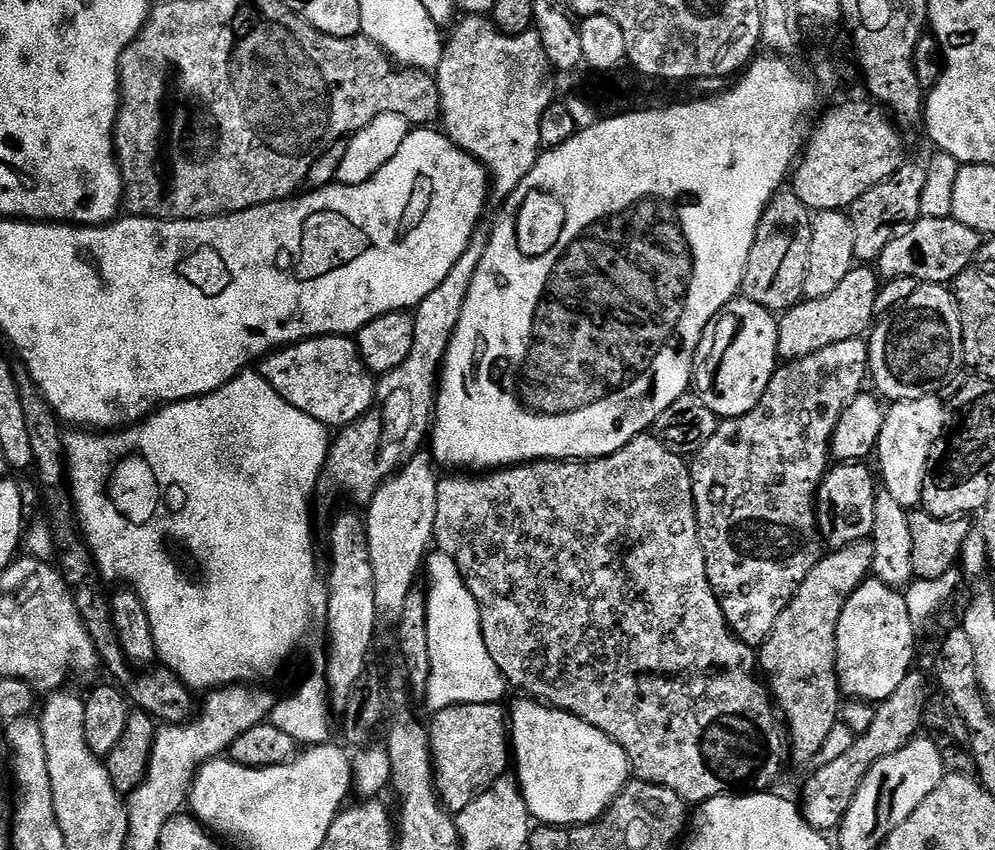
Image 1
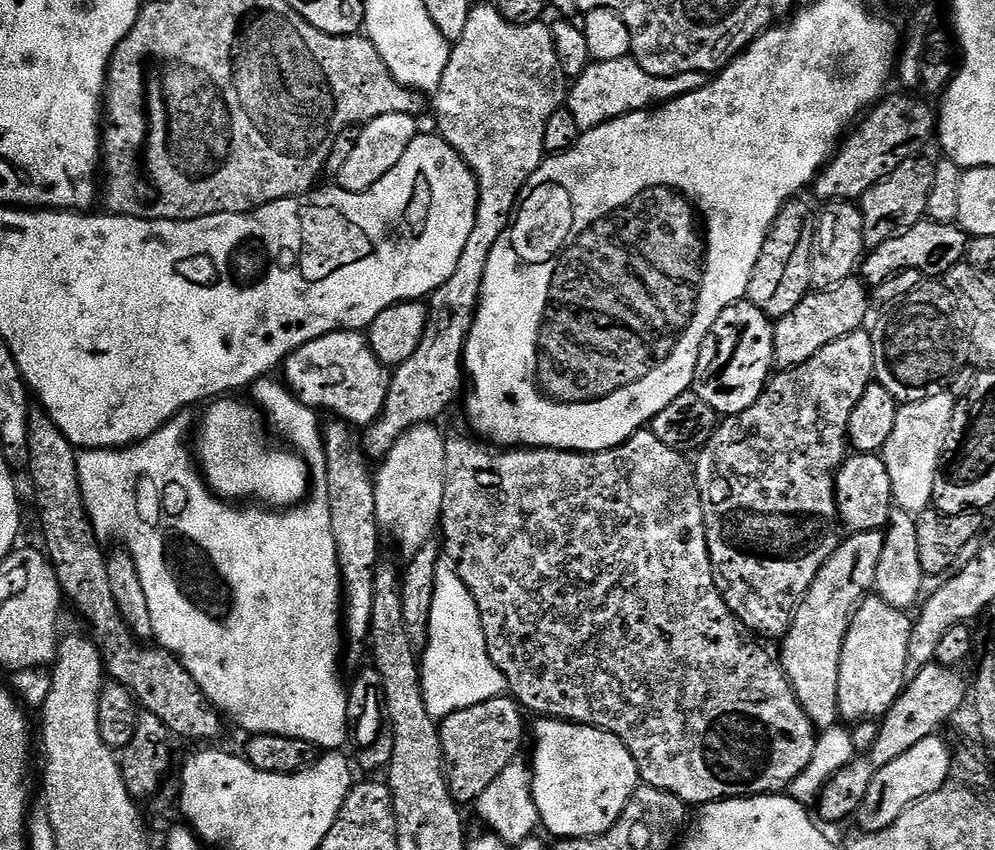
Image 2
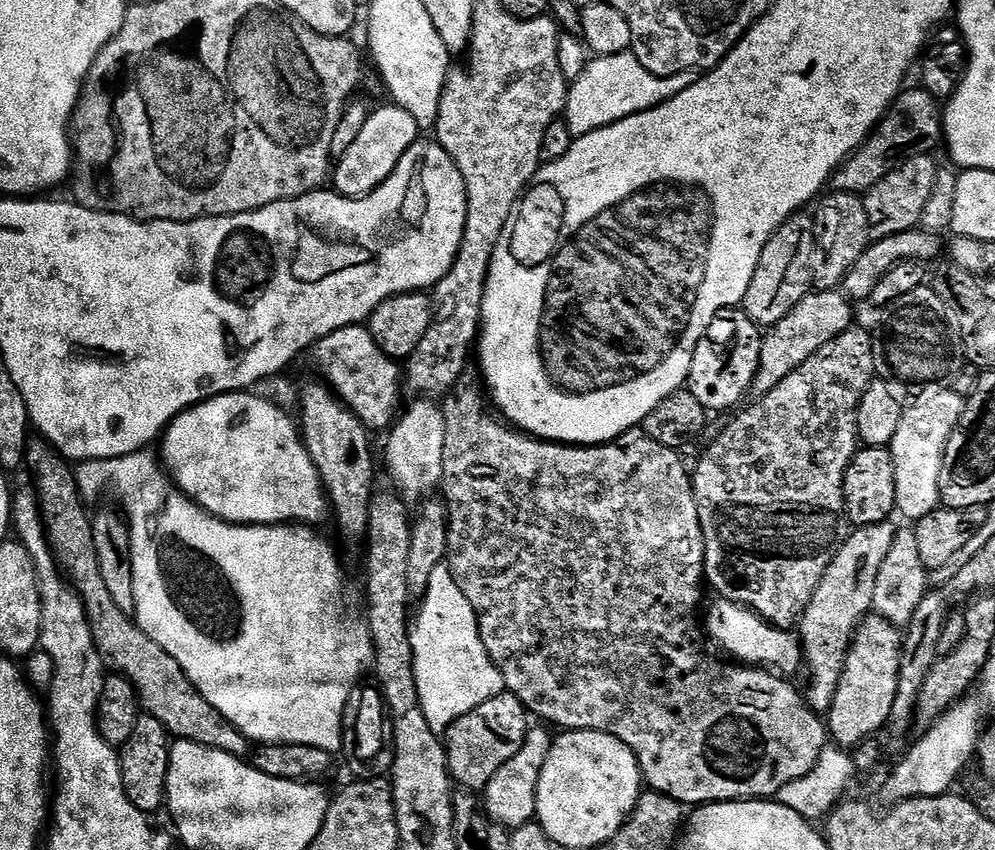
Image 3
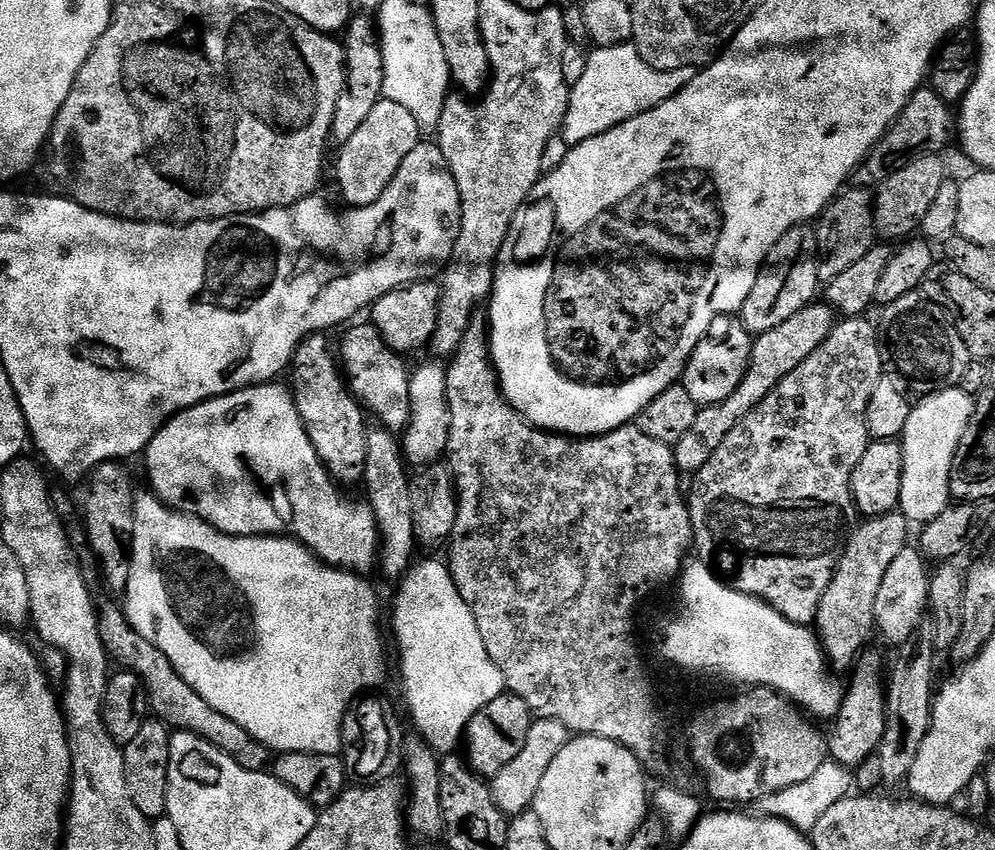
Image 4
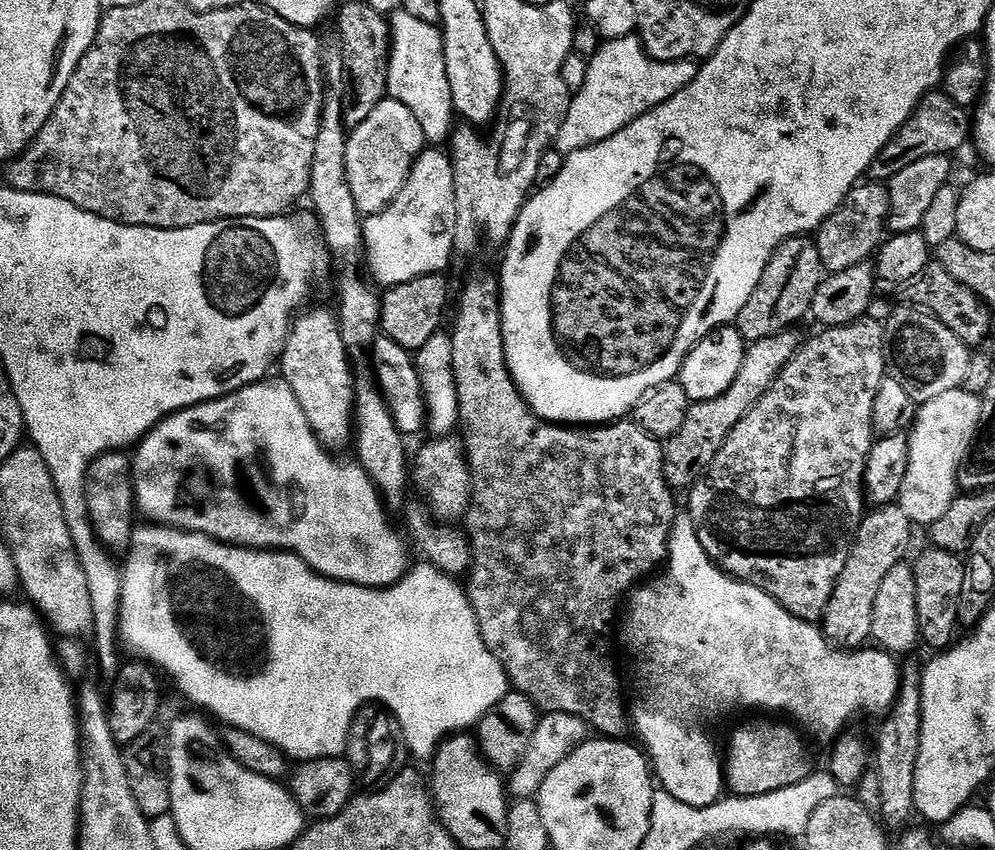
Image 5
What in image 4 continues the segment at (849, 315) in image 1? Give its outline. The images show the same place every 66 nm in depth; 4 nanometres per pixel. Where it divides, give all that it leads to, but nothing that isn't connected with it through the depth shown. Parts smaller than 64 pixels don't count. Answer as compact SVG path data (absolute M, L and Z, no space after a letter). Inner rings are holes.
M813 302L798 310L798 314L786 318L786 322L774 326L774 330L759 333L753 339L752 357L738 390L734 390L734 394L730 394L730 398L722 402L701 407L690 432L673 447L676 467L681 473L699 472L717 452L730 430L734 430L734 426L738 426L738 422L742 422L746 414L753 412L764 401L766 394L770 394L770 390L774 390L774 386L778 386L778 382L786 378L786 374L798 370L798 366L802 366L802 362L806 362L806 358L810 358L810 354L814 354L818 346L822 346L822 342L826 342L837 323L837 313L827 303Z

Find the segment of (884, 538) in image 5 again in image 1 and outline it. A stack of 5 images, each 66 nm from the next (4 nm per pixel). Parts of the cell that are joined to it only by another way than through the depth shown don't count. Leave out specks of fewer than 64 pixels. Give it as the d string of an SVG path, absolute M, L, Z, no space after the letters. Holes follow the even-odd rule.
M871 539L821 555L814 570L806 574L806 582L798 586L786 610L778 614L772 635L759 649L759 671L766 677L770 695L786 721L791 759L800 764L819 757L826 738L830 738L830 730L834 730L840 720L842 693L836 673L838 618L850 594L858 590L862 581L869 579L873 562Z

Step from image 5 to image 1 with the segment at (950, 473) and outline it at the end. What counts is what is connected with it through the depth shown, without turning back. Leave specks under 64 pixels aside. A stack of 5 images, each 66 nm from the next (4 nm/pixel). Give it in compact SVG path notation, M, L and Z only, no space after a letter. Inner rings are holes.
M933 394L913 400L895 401L885 411L882 422L882 434L876 443L875 459L880 459L878 476L882 481L883 491L898 502L898 506L909 510L921 507L922 486L928 469L928 459L934 446L944 433L946 404L939 395Z

